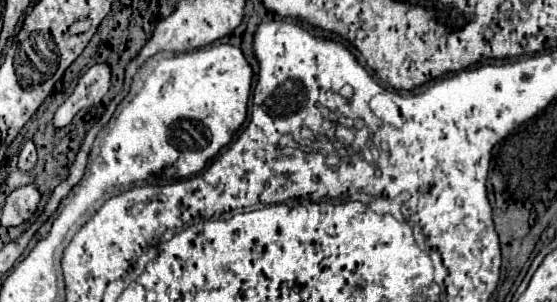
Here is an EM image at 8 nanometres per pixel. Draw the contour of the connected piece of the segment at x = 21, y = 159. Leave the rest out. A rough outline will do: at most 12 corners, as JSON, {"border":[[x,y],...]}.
{"border":[[26,142],[18,156],[18,168],[22,172],[34,170],[36,146]]}

